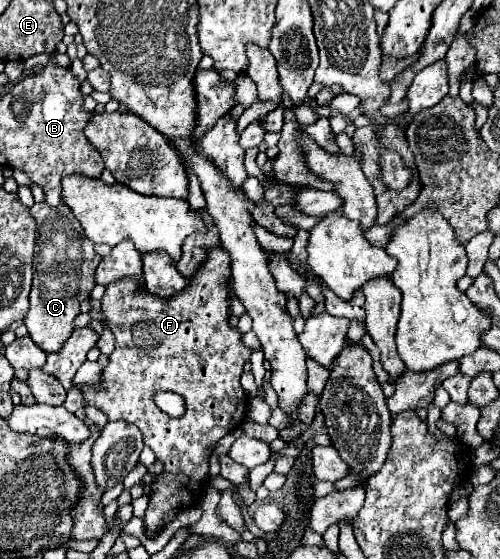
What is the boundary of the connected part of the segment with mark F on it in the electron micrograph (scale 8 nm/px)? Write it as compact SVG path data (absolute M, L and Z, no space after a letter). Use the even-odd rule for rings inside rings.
M214 247L206 251L206 259L190 277L188 289L184 289L176 297L156 297L140 289L138 281L132 277L116 279L106 287L106 293L102 297L102 311L106 313L108 325L116 335L116 349L110 355L108 367L102 371L100 387L94 389L88 385L80 389L88 405L102 409L108 415L109 421L123 420L136 425L144 435L144 445L148 445L164 463L164 473L158 475L158 481L154 483L154 491L150 495L150 505L144 519L152 539L164 529L164 519L170 521L180 509L192 507L198 501L208 473L210 447L218 443L226 433L238 429L246 417L248 401L244 397L244 389L240 387L240 375L252 351L242 343L242 333L228 323L230 275L232 269L228 253L224 253L224 249L220 247ZM160 389L180 393L184 397L186 413L180 419L168 417L154 405L154 393Z

